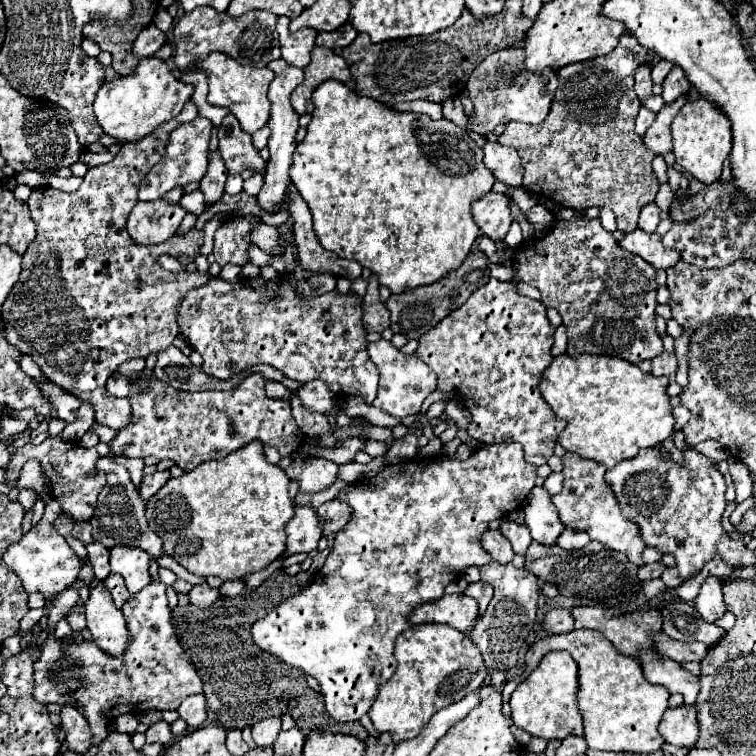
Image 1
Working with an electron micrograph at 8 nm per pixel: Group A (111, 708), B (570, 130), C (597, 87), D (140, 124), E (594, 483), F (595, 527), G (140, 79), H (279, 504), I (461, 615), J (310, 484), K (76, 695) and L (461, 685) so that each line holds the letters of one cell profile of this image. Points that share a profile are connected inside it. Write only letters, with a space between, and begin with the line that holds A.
A K
B C
D G
E F
H
I
J
L

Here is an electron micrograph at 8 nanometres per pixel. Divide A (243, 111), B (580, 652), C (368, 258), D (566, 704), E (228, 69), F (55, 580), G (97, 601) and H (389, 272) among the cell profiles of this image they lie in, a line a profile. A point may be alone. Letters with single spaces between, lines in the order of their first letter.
A E
B
C H
D
F
G

